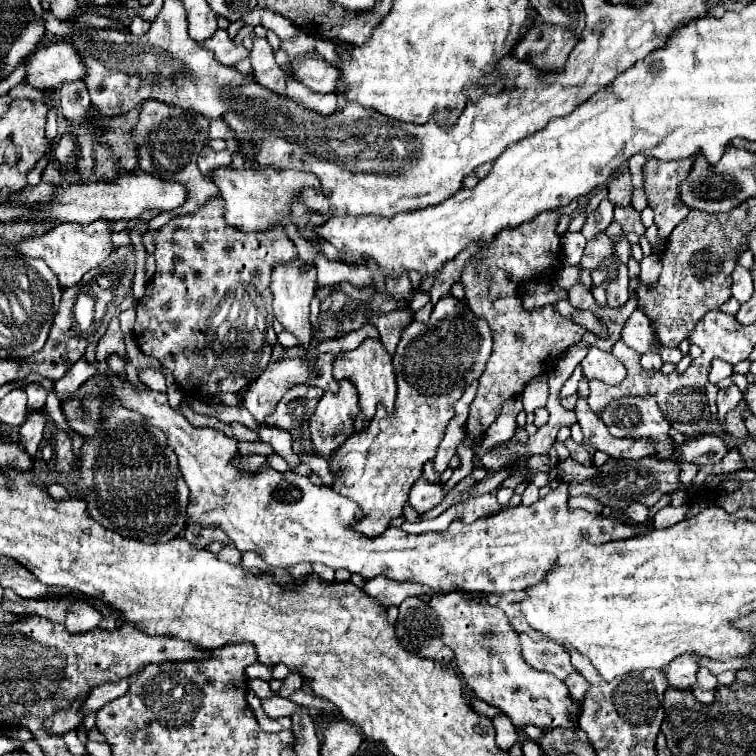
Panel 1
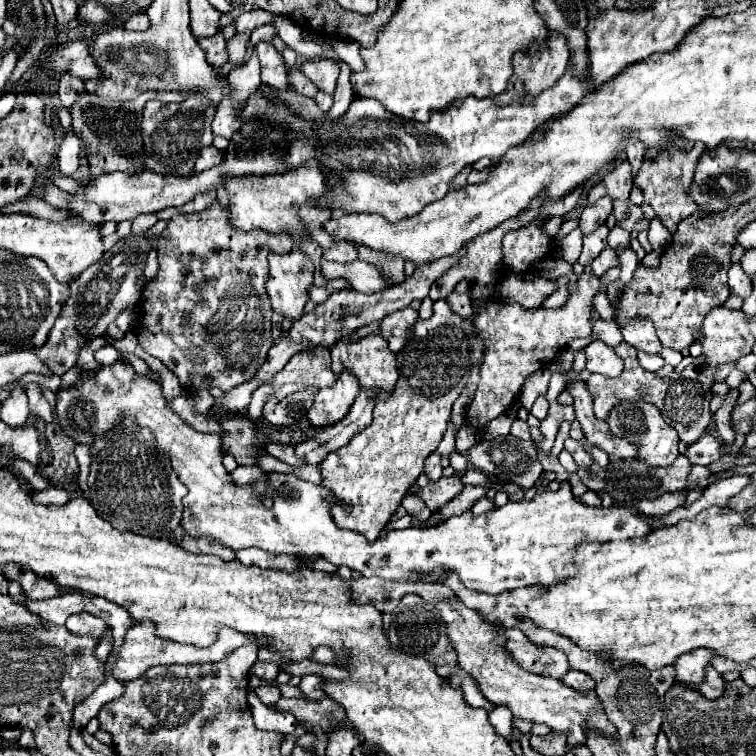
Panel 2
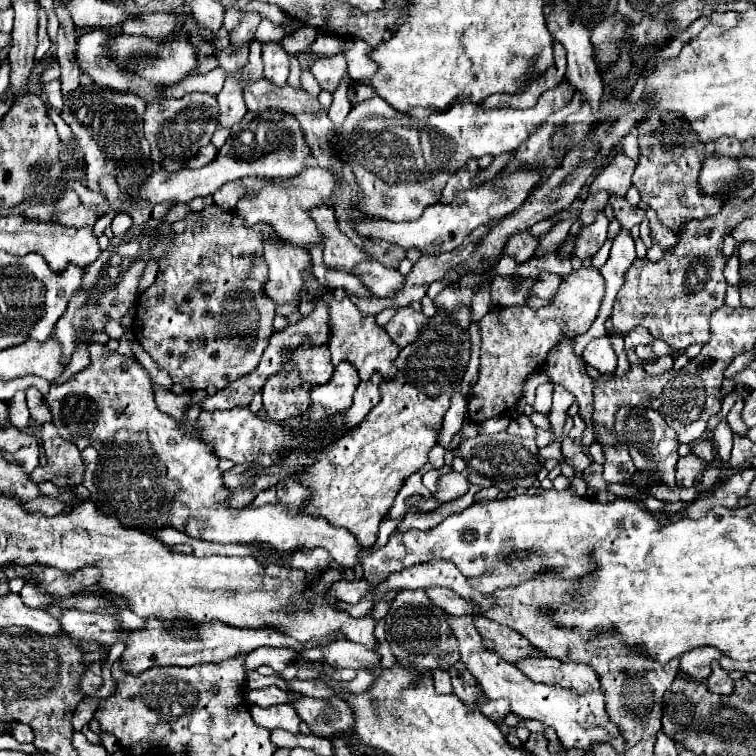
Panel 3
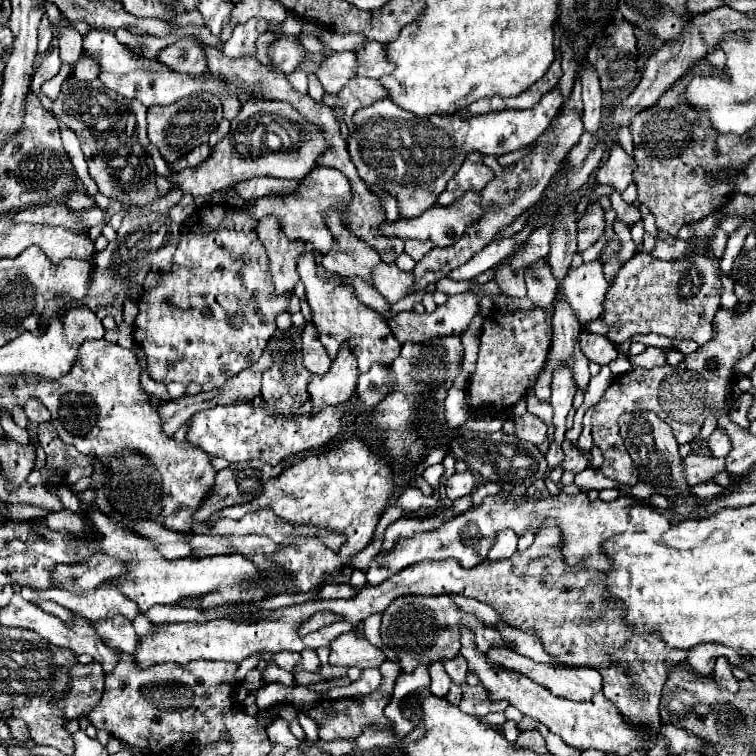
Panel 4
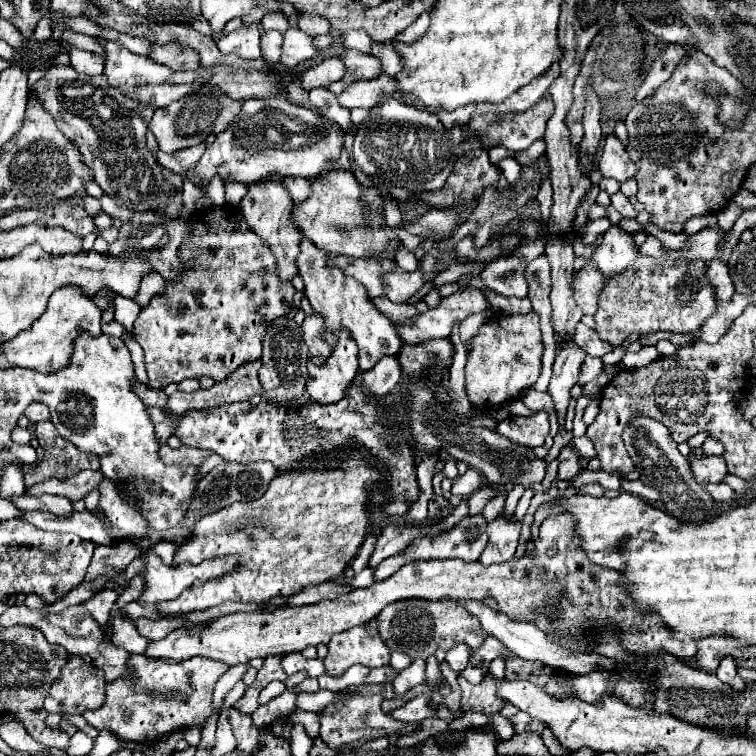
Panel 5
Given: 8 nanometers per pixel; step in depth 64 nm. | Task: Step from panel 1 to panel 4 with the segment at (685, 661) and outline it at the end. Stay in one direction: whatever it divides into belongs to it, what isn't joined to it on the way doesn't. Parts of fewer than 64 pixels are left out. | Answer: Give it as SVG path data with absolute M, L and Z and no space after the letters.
M698 644L696 648L692 648L686 656L686 664L700 676L710 676L712 674L712 668L714 668L714 662L720 658L720 656L726 656L730 662L734 664L752 664L754 660L740 660L730 648L724 648L720 644Z

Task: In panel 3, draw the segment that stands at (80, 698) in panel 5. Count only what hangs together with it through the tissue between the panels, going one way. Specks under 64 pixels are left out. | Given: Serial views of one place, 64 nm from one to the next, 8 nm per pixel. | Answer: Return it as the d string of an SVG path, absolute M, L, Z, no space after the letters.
M94 662L94 664L86 670L86 674L80 678L80 690L82 690L86 696L92 696L92 694L96 694L96 690L100 688L100 684L102 684L100 664Z

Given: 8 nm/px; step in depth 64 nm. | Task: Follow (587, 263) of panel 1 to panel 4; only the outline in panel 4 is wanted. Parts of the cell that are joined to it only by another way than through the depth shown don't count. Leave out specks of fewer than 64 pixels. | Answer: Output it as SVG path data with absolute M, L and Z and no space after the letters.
M594 202L578 222L578 254L596 244L602 238L604 228L606 228L604 210L598 202Z

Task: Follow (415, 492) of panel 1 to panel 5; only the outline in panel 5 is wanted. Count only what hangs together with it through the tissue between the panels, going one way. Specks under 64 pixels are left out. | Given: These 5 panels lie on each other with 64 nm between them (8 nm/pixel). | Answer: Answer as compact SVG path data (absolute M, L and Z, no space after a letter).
M468 468L466 474L452 480L452 490L450 492L454 496L470 496L470 494L478 492L480 488L482 488L482 476L474 468Z

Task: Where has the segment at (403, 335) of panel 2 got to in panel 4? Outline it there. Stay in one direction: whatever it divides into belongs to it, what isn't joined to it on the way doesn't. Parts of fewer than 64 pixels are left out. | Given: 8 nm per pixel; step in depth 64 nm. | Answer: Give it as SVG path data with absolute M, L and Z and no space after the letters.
M464 292L450 296L444 306L438 306L434 310L434 314L428 312L418 314L414 310L400 312L392 320L388 320L388 326L400 344L424 342L434 336L464 332L476 314L478 314L478 296Z

